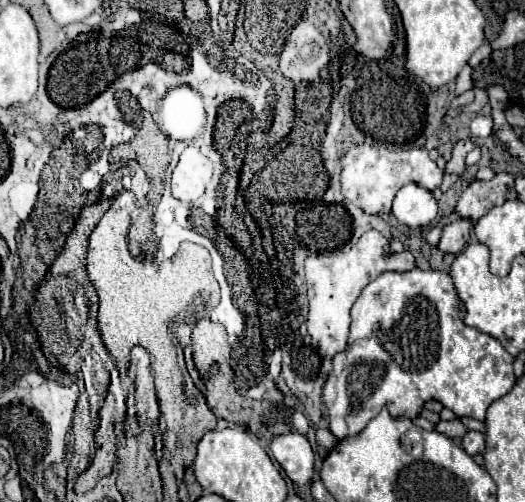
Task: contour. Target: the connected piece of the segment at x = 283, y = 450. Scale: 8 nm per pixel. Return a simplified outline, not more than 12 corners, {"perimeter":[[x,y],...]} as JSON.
{"perimeter":[[293,431],[271,441],[271,453],[293,483],[311,481],[315,455]]}

